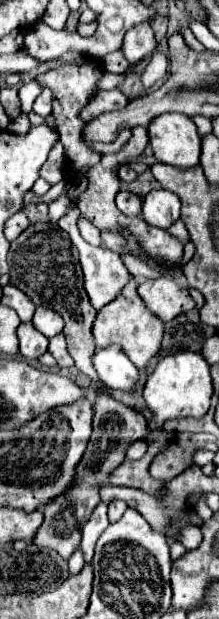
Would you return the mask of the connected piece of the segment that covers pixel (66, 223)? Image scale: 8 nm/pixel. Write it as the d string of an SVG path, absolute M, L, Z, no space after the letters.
M79 179L77 183L73 183L73 187L69 189L69 193L71 193L71 197L73 197L71 211L69 211L65 217L61 217L57 225L59 225L63 231L69 233L73 245L79 249L79 259L81 259L81 267L83 267L83 273L85 273L85 283L83 283L83 287L85 287L85 291L87 291L87 295L89 295L89 301L91 301L91 305L93 305L93 309L99 311L103 305L111 303L111 301L119 295L119 291L121 291L123 285L131 279L131 275L129 275L127 267L123 265L121 255L117 255L115 251L111 251L111 249L107 249L107 247L93 247L93 245L89 245L89 243L81 237L81 233L79 233L79 229L77 229L77 219L79 219L77 197L79 197L79 193L83 193L85 189L87 189L85 179Z

